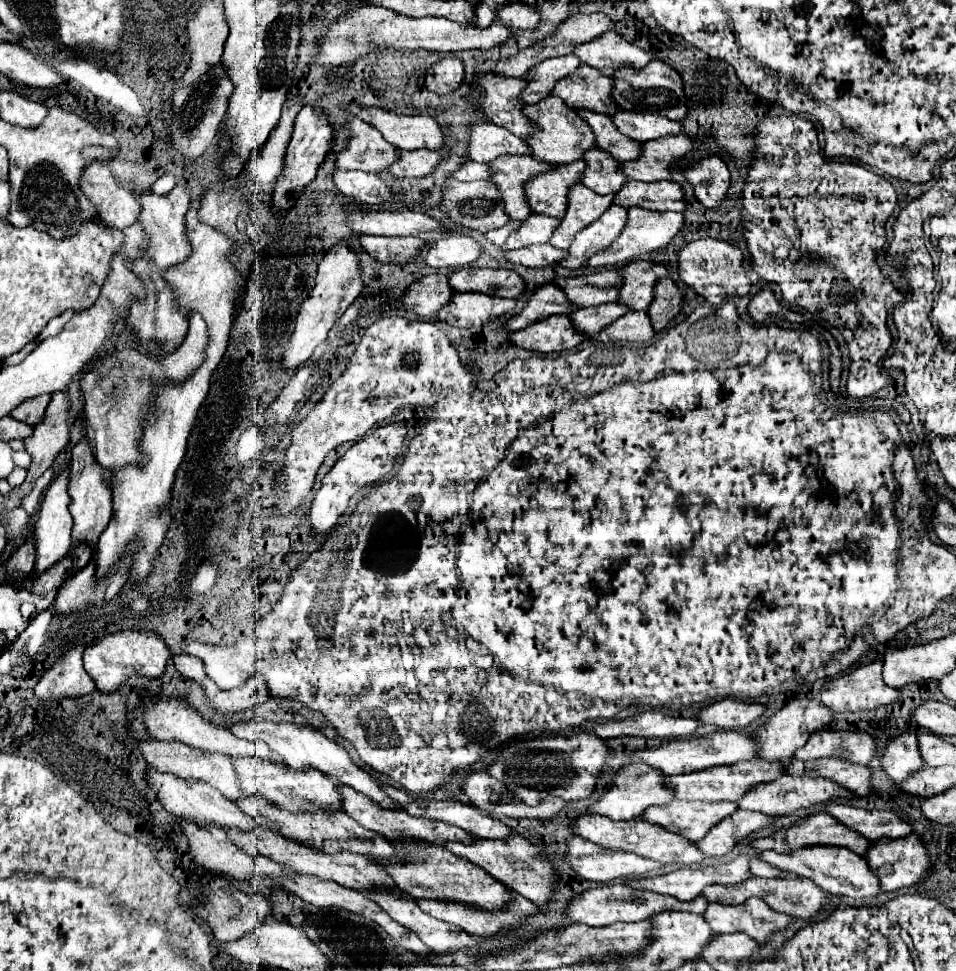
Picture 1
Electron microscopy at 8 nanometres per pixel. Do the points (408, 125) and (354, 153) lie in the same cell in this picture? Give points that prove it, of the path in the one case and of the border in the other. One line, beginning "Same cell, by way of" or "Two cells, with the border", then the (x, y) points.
Two cells, with the border (354, 115), (372, 124), (381, 132), (383, 138), (389, 144), (392, 144), (400, 151)

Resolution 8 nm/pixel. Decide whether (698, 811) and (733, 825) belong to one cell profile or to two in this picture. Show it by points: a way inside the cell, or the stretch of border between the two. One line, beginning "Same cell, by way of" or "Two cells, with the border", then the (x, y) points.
Two cells, with the border (706, 836), (727, 816), (732, 816), (733, 812), (740, 809)

